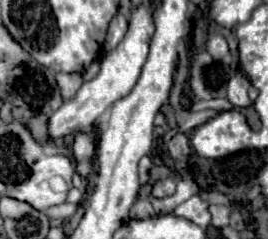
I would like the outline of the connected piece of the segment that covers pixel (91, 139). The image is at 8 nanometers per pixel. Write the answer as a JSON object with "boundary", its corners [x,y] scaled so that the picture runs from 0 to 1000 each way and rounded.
{"boundary":[[[295,544],[272,569],[272,661],[280,661],[280,711],[302,745],[332,753],[347,720],[347,661],[354,661],[354,569]]]}

